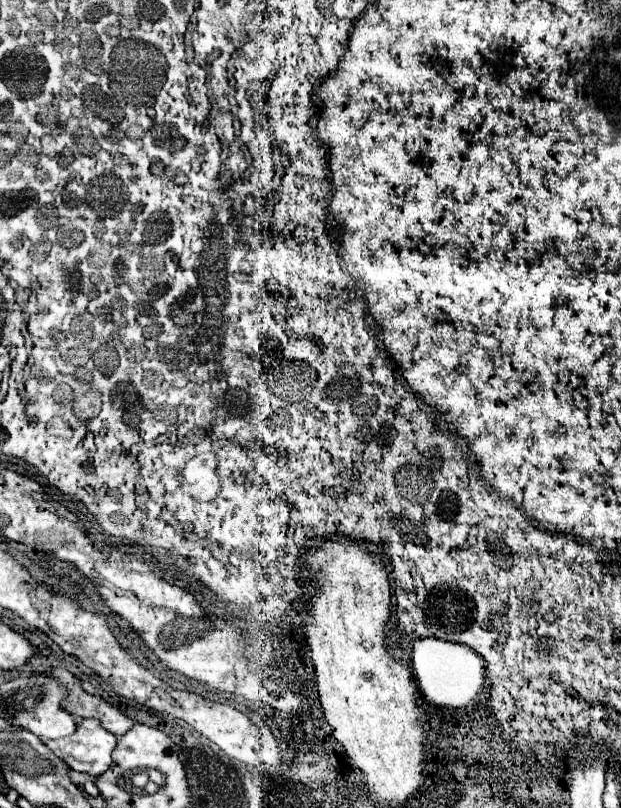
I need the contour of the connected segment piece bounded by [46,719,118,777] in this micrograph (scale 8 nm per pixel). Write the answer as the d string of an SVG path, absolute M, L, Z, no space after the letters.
M82 719L76 733L56 741L46 741L46 745L74 771L98 777L110 769L110 753L114 751L116 741L116 735L106 731L100 721Z

